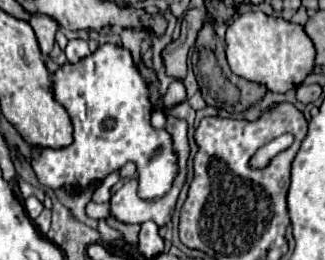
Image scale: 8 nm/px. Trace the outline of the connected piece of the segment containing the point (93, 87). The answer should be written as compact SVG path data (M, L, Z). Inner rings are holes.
M103 43L97 47L97 51L93 51L89 57L83 57L77 63L63 63L53 75L51 75L51 83L53 83L53 97L57 103L61 103L65 107L65 111L71 117L71 125L73 125L73 143L61 149L51 149L51 147L33 147L31 149L31 167L37 175L37 181L49 189L73 189L73 191L81 191L87 189L91 183L95 181L103 181L109 173L121 169L127 161L133 161L137 165L137 177L139 177L139 197L145 201L157 201L159 197L167 195L177 173L179 173L179 165L175 159L175 171L165 171L169 165L169 169L173 169L173 157L169 153L169 149L173 151L173 139L165 129L155 129L151 125L151 111L153 105L149 101L149 81L143 79L143 75L137 71L135 61L129 53L129 49L121 47L121 45L113 45L113 43ZM157 147L163 147L163 153L159 157L155 157Z

